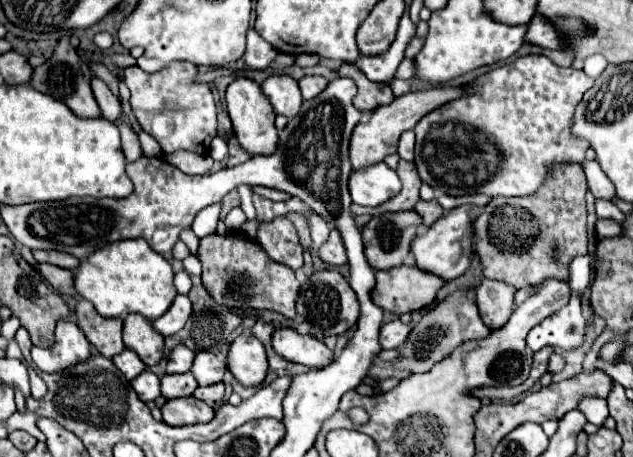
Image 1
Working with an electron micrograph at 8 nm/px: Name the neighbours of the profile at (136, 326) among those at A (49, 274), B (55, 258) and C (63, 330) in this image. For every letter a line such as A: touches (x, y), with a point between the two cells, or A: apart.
A: apart
B: apart
C: apart

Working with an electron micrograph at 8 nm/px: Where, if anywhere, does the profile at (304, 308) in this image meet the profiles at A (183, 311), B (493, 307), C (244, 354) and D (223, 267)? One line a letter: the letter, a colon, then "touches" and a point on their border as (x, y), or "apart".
A: apart
B: apart
C: apart
D: touches (296, 299)

